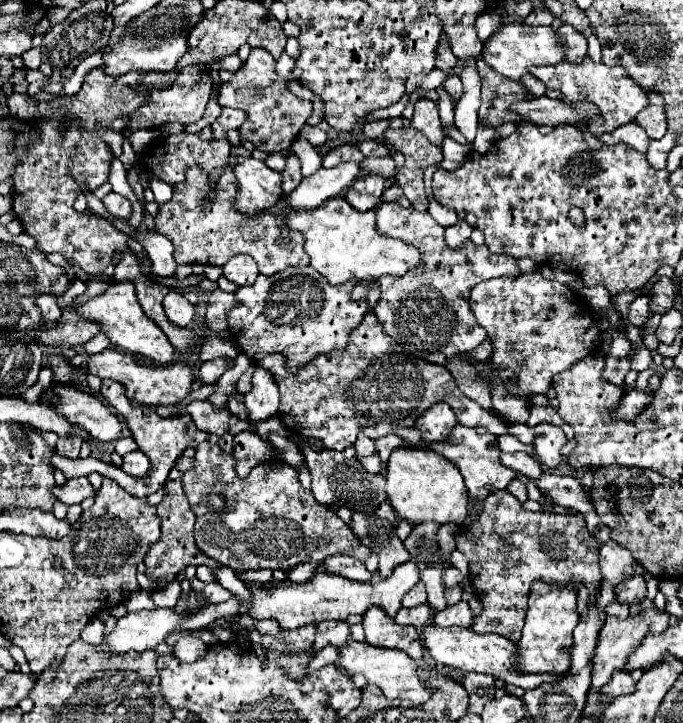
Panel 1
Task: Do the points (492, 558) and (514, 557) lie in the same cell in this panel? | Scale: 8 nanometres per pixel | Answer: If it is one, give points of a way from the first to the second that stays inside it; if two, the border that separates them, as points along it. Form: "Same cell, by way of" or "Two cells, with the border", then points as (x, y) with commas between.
Same cell, by way of (504, 555)

